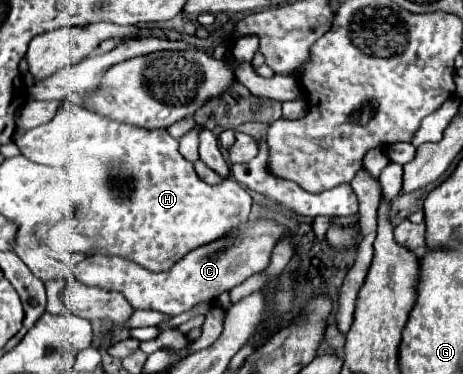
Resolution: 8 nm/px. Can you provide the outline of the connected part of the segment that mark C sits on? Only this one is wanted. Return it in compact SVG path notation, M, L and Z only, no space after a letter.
M246 220L244 226L240 226L240 234L228 234L228 238L218 238L208 246L198 246L180 258L180 262L176 262L172 268L162 272L146 270L144 266L128 262L120 256L88 256L78 264L76 276L86 286L98 286L124 294L134 310L156 310L168 316L176 316L192 310L202 302L214 304L222 292L230 292L252 274L266 270L272 250L284 234L286 228L274 220Z

